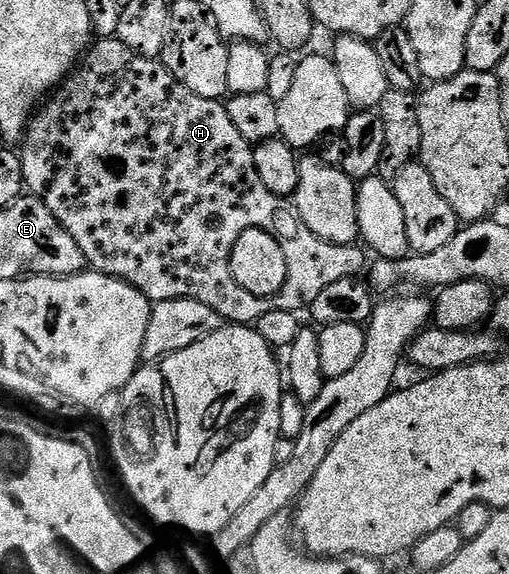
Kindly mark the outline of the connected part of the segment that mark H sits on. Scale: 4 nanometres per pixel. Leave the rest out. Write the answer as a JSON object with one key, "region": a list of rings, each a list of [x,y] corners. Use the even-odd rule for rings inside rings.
{"region":[[[118,37],[98,39],[84,53],[75,69],[63,79],[54,97],[44,101],[36,109],[21,143],[21,157],[25,168],[26,189],[34,197],[40,198],[61,224],[61,228],[65,228],[65,232],[69,232],[69,236],[77,240],[77,248],[81,248],[81,252],[87,257],[87,266],[98,270],[100,274],[108,274],[127,282],[140,290],[152,304],[182,298],[201,300],[201,304],[209,304],[213,312],[220,314],[224,323],[255,324],[261,316],[265,316],[265,312],[306,311],[313,300],[317,300],[317,295],[324,288],[329,288],[329,284],[342,278],[362,275],[369,266],[369,258],[362,245],[334,246],[321,240],[313,232],[309,232],[291,198],[282,198],[265,188],[261,176],[257,176],[252,143],[247,142],[241,132],[237,132],[222,101],[189,92],[189,88],[185,88],[181,80],[167,71],[162,61],[146,58],[125,48]]]}

